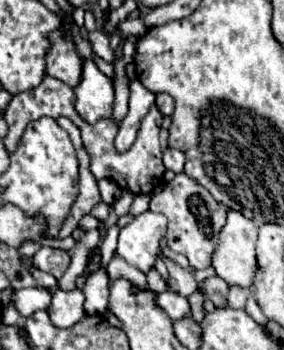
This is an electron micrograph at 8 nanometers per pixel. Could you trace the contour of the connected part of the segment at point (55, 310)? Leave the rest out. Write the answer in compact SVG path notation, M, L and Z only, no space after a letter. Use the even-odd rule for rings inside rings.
M54 290L48 306L48 316L56 328L70 328L84 316L84 296L80 290Z

